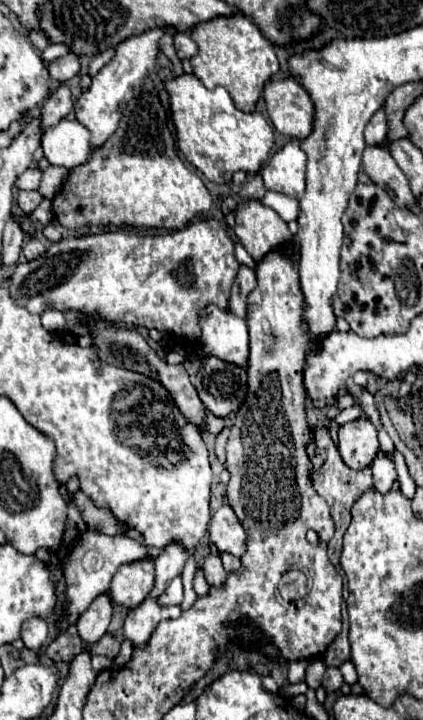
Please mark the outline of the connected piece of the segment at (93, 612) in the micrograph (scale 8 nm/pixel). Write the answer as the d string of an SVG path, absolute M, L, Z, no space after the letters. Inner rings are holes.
M107 594L97 596L93 600L93 604L87 608L87 612L83 612L83 616L77 620L77 630L81 640L91 646L97 644L103 634L107 632L107 626L111 622L111 614L113 614L113 604L109 600Z

